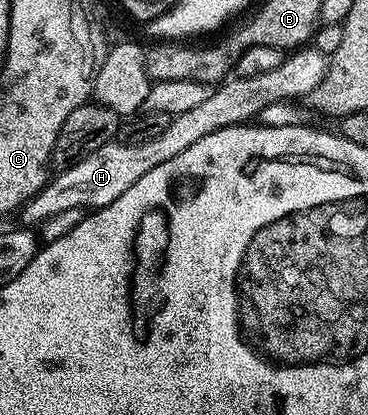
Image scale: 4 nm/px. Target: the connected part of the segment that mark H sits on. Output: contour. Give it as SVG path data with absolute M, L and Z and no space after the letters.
M299 48L288 53L279 68L272 68L261 76L228 77L222 84L216 85L207 100L200 105L172 117L169 128L157 136L144 142L129 144L125 140L116 140L97 148L97 152L89 152L79 162L64 166L59 175L52 177L43 189L33 195L18 211L22 225L27 228L38 227L47 217L57 212L68 211L69 208L81 209L84 212L100 210L102 206L113 204L121 192L129 192L145 172L153 172L157 164L165 164L165 160L173 160L173 156L181 156L185 148L193 148L197 140L210 134L216 134L221 128L242 126L258 119L259 113L269 104L306 99L325 80L328 55L317 52L313 48Z

